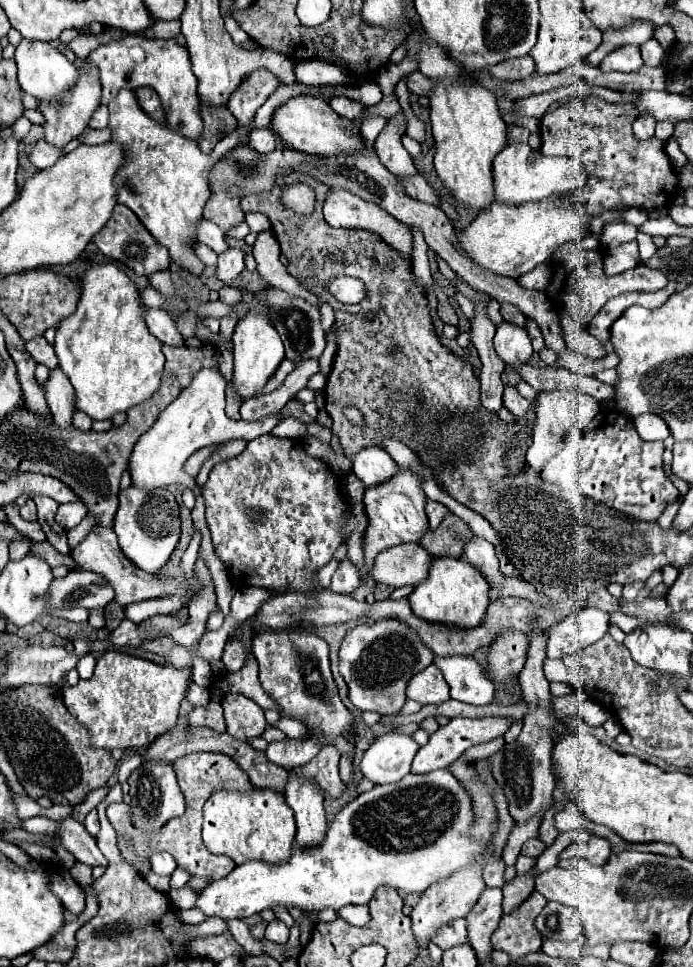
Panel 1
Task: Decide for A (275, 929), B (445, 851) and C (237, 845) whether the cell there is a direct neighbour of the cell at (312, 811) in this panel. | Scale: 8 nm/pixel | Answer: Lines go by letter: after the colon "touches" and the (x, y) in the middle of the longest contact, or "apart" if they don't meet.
A: apart
B: touches (315, 845)
C: touches (293, 817)

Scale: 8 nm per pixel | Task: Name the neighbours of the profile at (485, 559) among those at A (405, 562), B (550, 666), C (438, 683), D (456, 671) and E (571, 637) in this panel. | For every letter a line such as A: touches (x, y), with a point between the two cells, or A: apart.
A: apart
B: apart
C: apart
D: apart
E: apart

